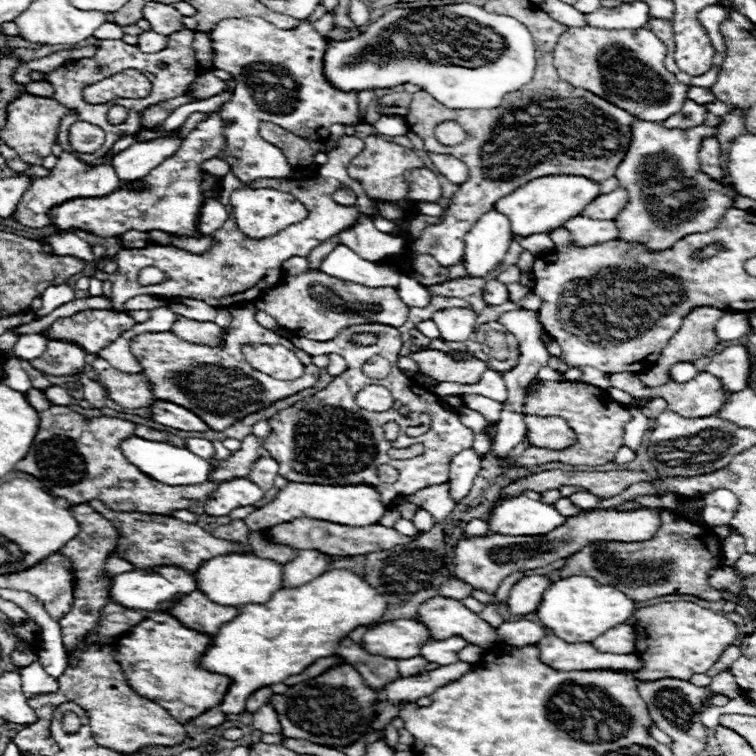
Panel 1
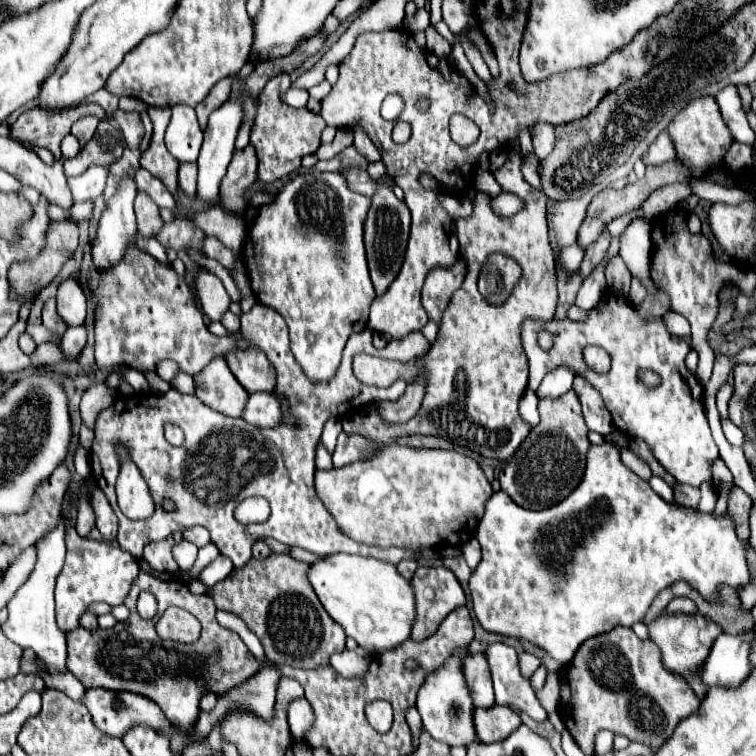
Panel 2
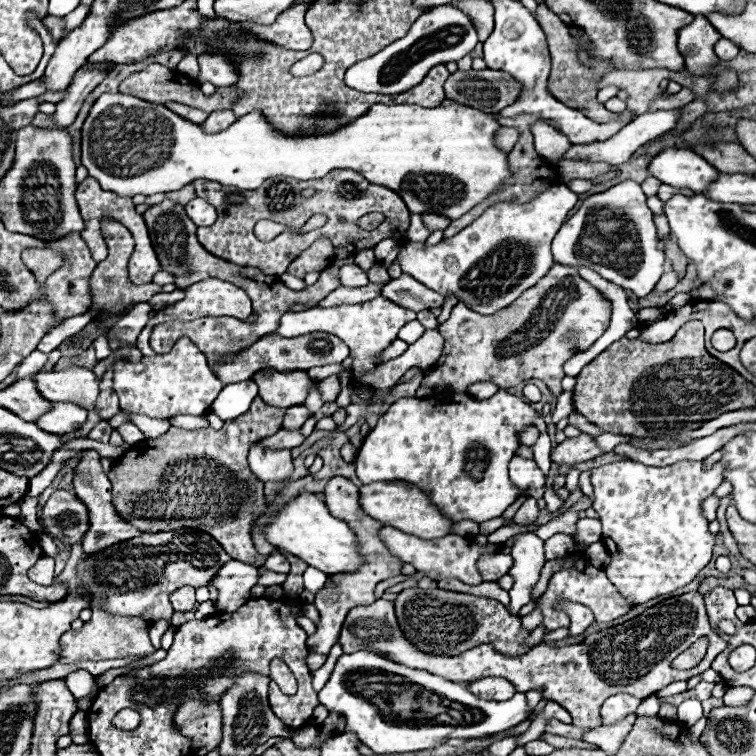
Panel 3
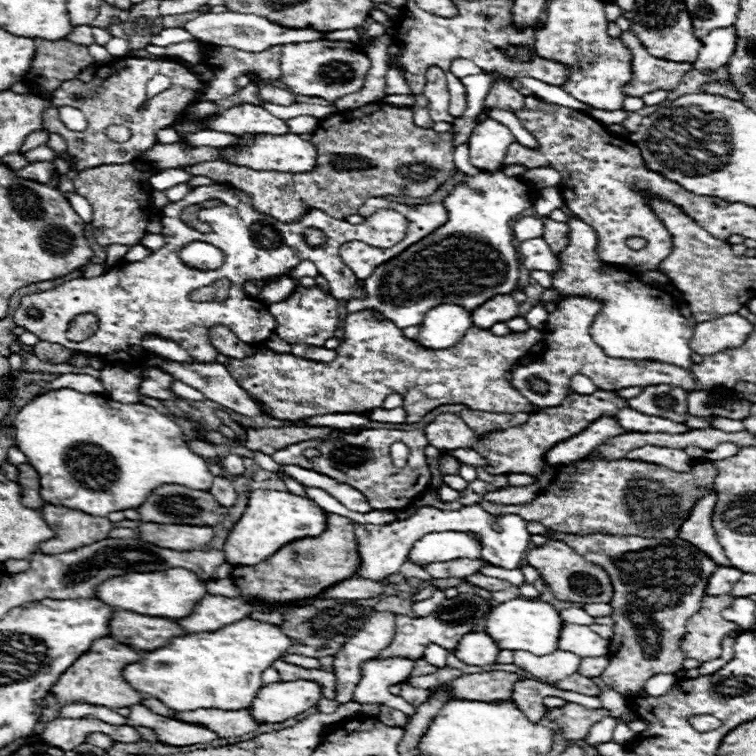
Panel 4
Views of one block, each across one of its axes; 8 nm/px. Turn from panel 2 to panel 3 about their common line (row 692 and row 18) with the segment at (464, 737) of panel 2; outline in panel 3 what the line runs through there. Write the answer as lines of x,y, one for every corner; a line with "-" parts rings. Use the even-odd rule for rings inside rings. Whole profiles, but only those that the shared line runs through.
436,6
426,10
410,28
410,32
380,50
378,54
360,60
358,64
346,70
346,84
360,92
378,92
378,94
400,94
408,88
420,84
420,80
434,68
436,64
458,62
466,54
474,50
478,44
476,30
470,18
460,12
456,6
-
452,20
452,22
450,22

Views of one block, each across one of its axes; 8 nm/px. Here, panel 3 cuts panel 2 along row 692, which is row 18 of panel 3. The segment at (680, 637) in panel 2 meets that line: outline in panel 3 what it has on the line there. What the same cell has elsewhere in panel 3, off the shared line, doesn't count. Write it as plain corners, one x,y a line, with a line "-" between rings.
696,16
692,24
684,26
678,34
678,50
686,60
686,70
692,76
708,76
720,62
714,54
714,44
722,36
712,28
704,16

